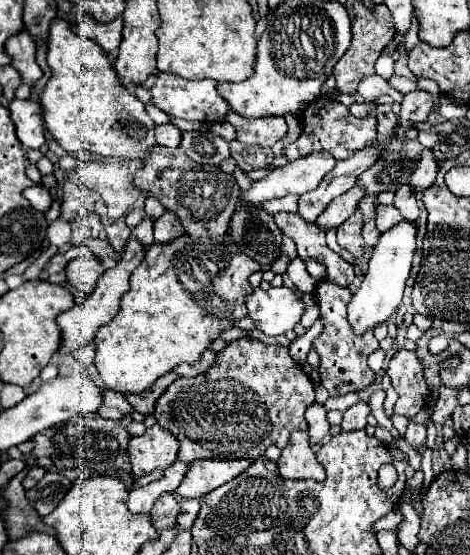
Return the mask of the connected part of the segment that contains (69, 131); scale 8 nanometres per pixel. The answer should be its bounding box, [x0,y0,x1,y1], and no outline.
[40,18,156,158]

